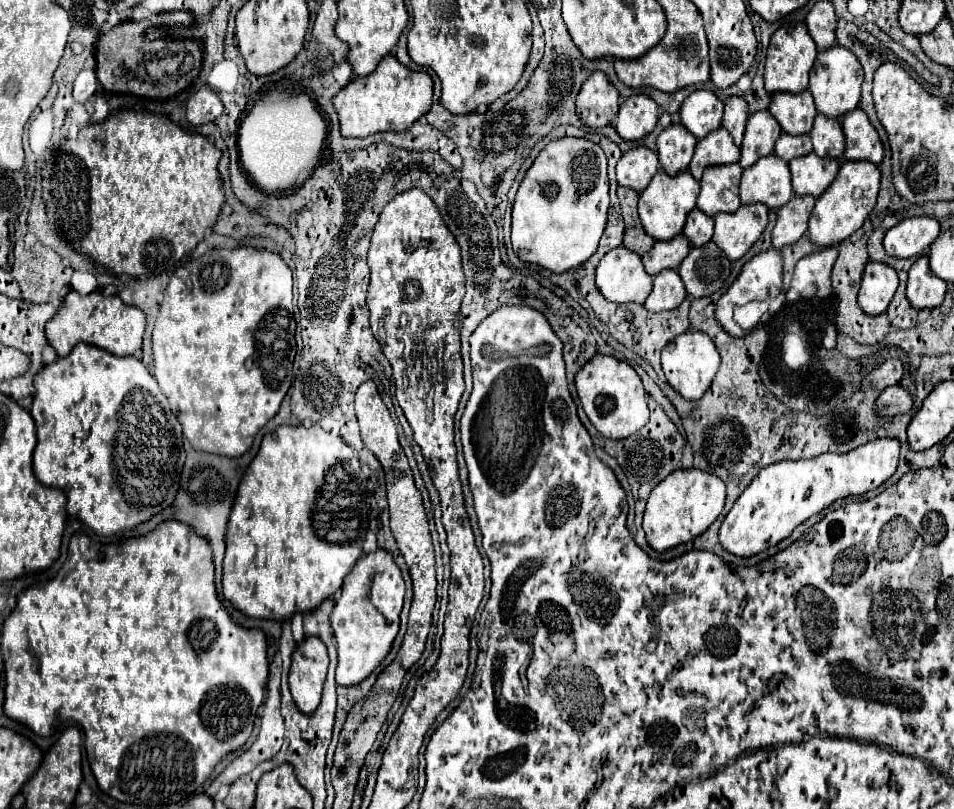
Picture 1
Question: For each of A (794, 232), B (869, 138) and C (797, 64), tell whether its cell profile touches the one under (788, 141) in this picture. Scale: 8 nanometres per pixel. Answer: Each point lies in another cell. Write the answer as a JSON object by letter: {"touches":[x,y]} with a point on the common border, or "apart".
{"A":"apart","B":"apart","C":"apart"}

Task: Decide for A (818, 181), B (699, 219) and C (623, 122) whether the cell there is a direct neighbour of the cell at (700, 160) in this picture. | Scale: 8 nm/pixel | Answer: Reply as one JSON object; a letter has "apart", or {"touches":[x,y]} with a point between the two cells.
{"A":"apart","B":"apart","C":"apart"}

